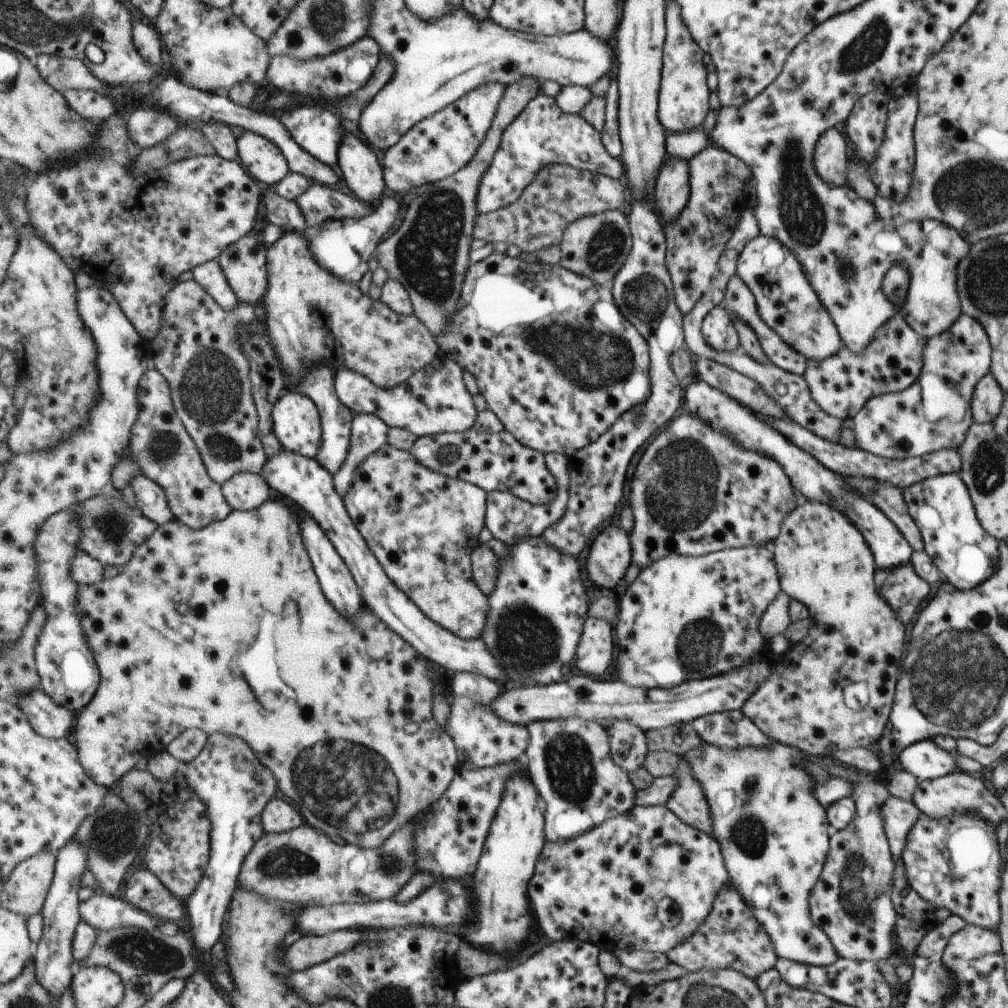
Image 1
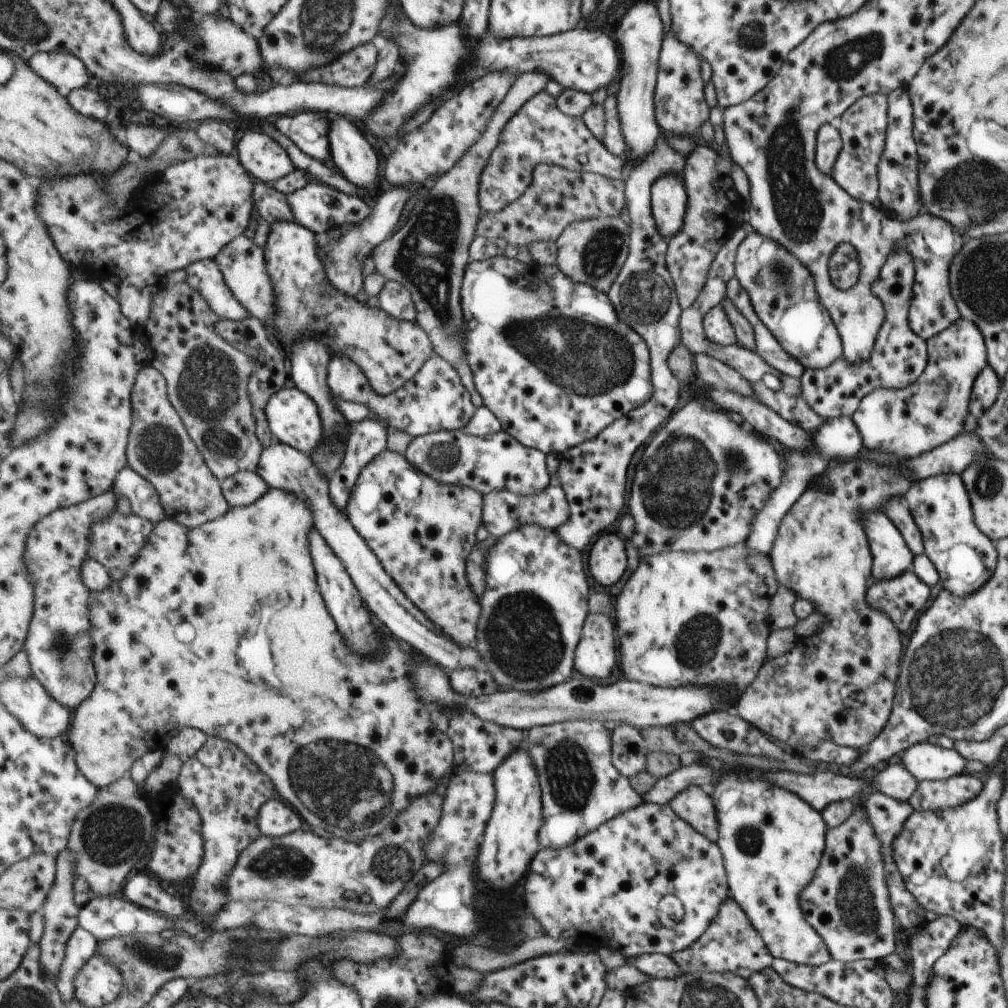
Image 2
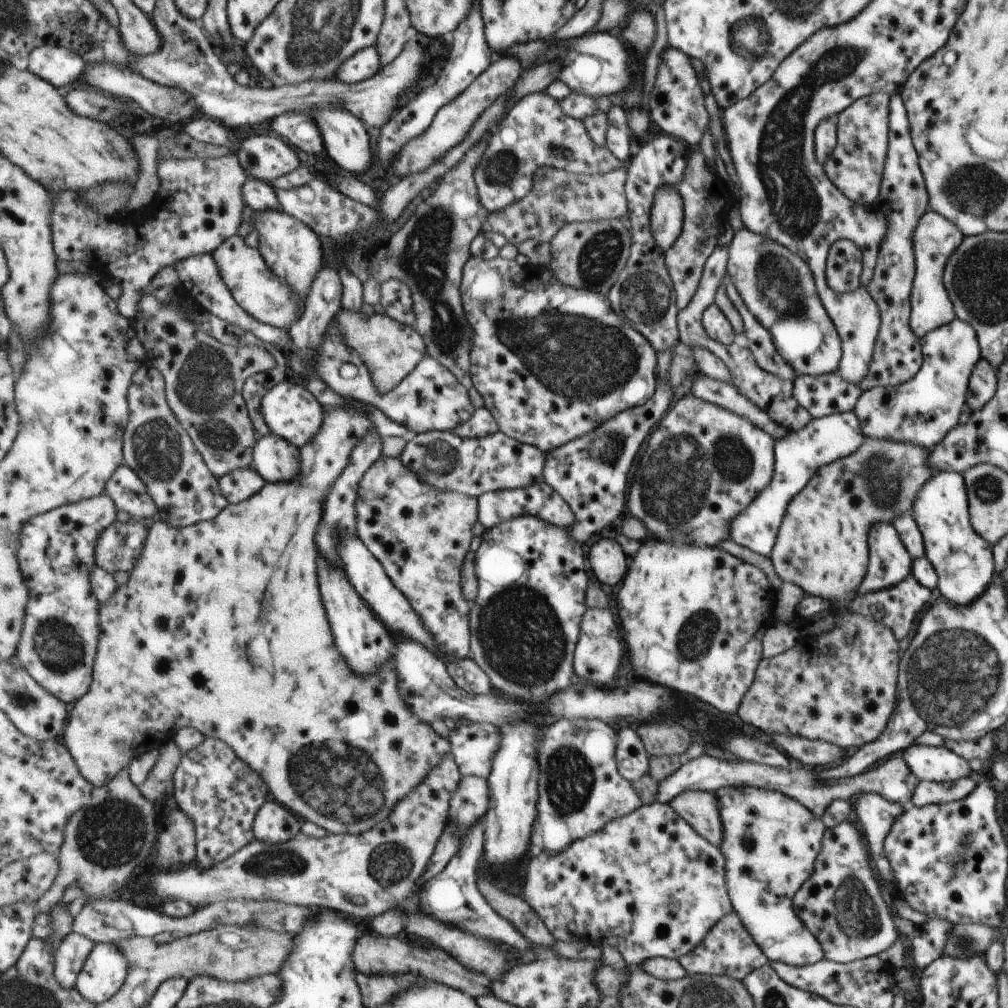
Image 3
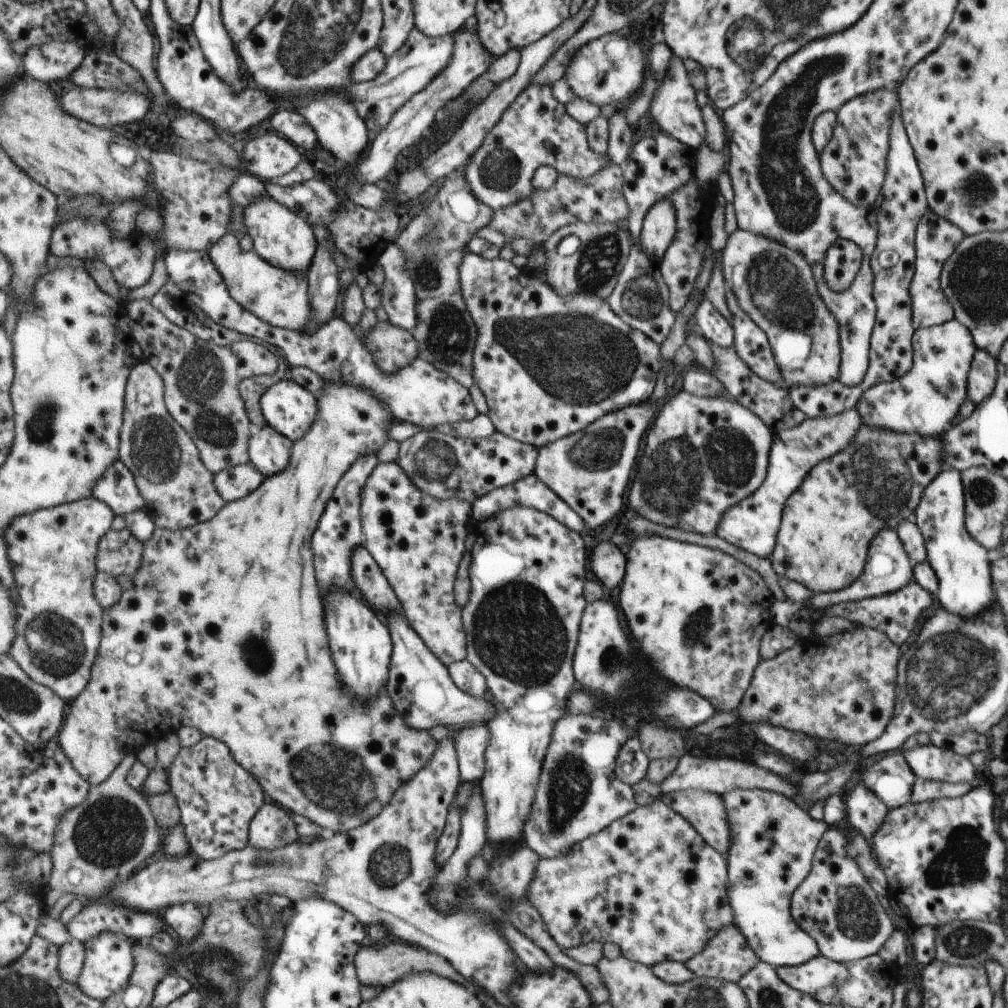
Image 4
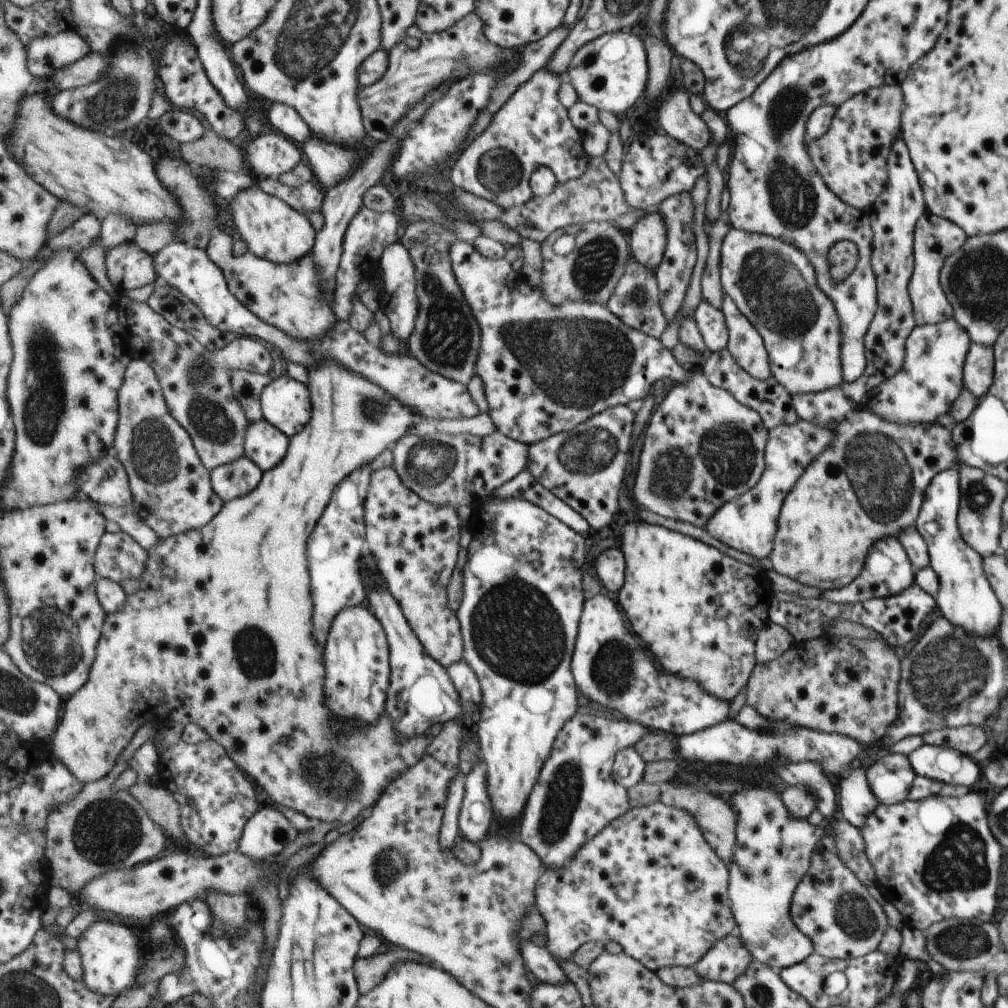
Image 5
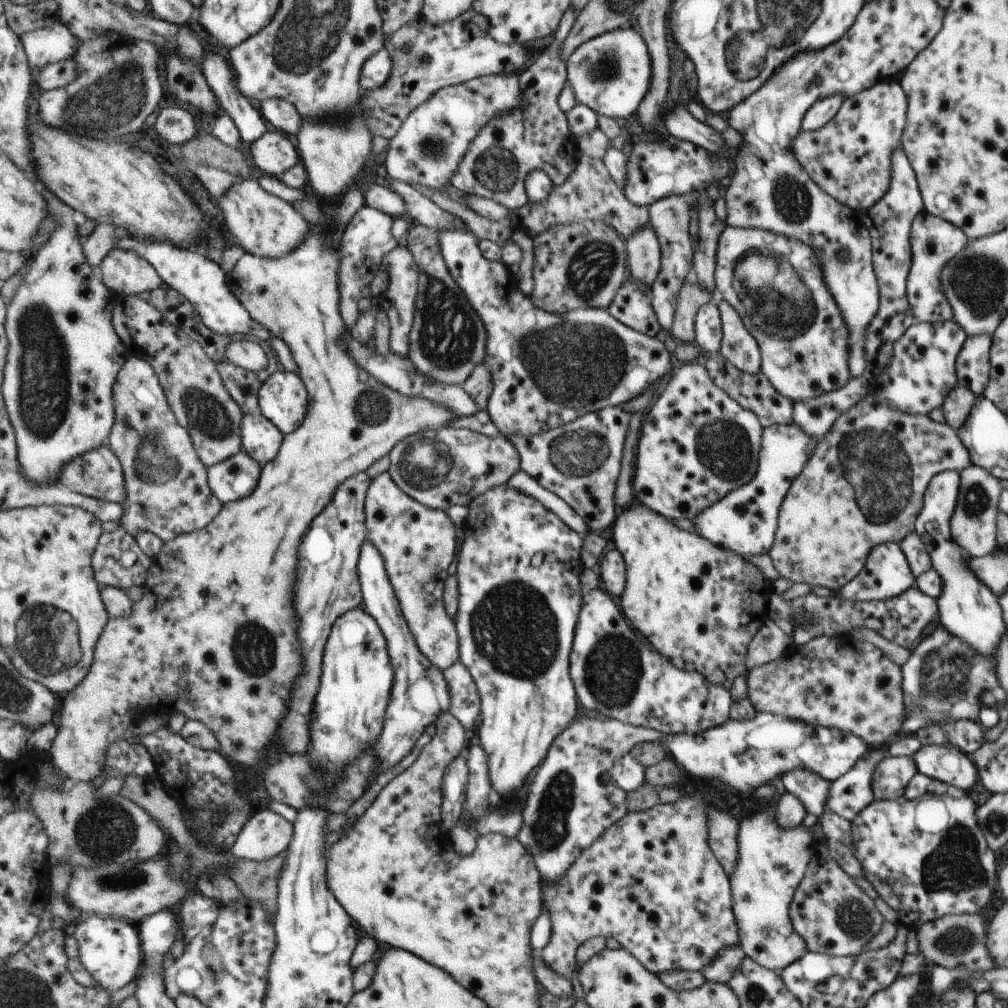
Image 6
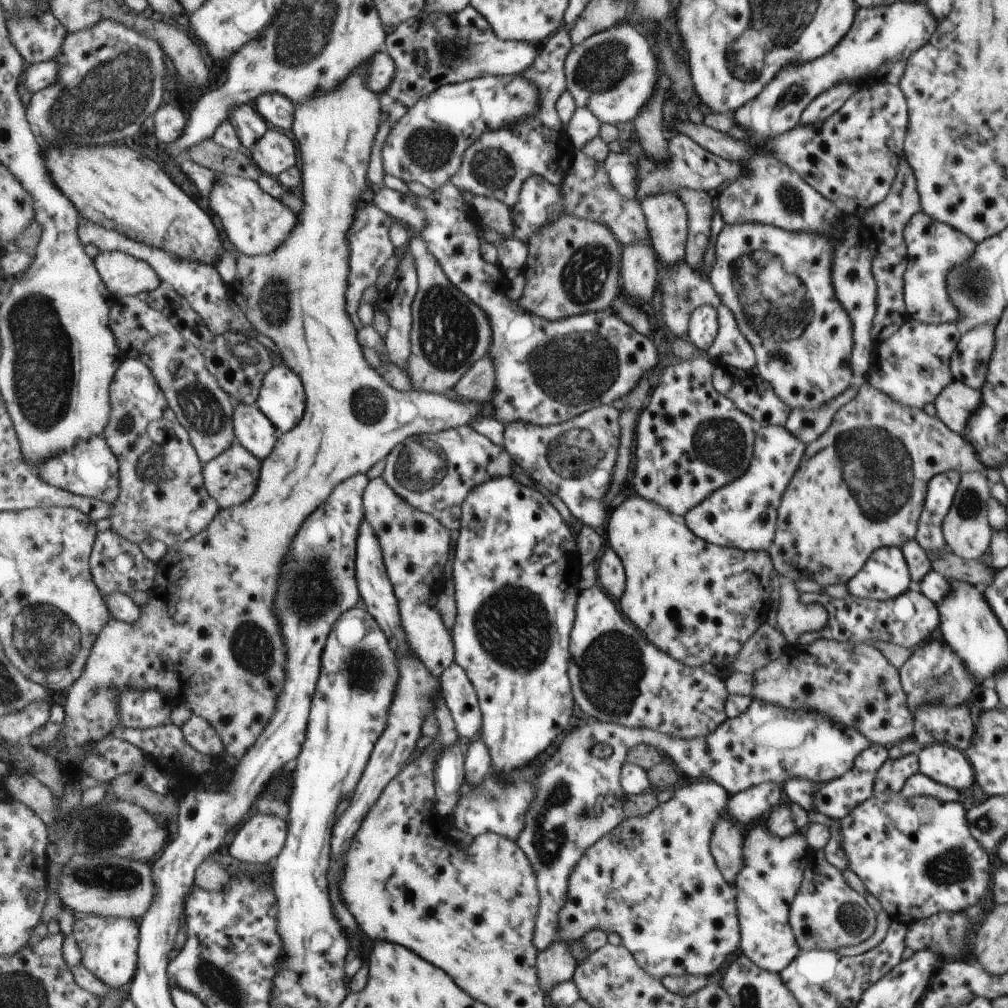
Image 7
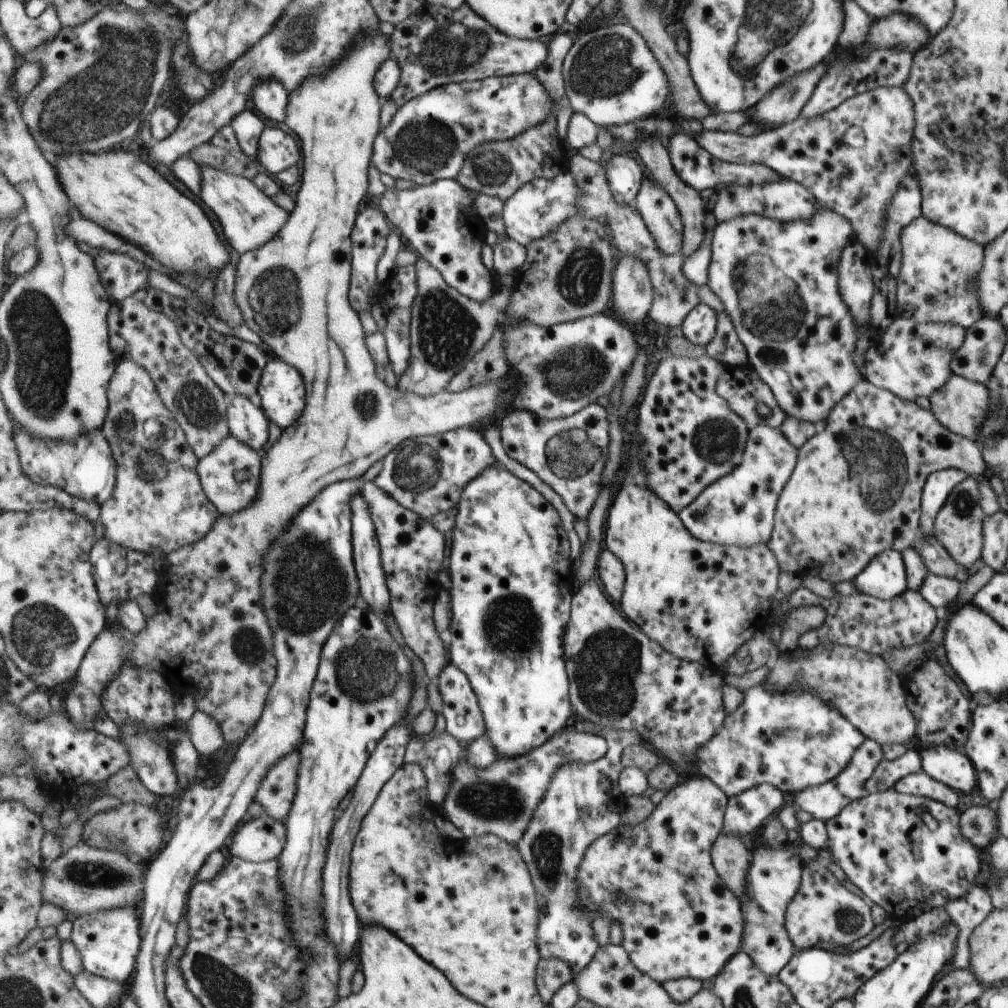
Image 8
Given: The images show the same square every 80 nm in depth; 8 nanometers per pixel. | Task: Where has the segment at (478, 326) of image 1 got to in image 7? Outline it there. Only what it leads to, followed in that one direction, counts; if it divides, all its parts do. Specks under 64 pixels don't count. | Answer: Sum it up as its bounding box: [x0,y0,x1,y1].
[373,182,657,427]

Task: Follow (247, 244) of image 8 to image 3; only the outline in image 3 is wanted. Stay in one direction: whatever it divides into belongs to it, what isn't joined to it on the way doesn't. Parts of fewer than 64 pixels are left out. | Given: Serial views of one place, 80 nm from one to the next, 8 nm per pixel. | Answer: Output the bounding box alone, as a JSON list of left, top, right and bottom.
[253,211,325,304]

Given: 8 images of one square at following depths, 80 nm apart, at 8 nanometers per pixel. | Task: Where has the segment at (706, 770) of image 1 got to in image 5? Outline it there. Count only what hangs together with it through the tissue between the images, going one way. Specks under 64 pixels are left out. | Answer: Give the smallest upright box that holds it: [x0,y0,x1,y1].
[727,788,823,970]

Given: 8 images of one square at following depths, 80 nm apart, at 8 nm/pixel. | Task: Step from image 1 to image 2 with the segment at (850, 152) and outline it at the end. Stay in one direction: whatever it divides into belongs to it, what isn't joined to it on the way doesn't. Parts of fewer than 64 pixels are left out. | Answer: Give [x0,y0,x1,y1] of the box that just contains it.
[814,126,842,176]

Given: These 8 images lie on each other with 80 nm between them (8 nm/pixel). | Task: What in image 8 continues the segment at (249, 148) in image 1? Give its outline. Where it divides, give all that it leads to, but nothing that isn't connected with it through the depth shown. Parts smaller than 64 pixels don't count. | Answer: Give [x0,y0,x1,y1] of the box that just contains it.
[258,128,301,176]

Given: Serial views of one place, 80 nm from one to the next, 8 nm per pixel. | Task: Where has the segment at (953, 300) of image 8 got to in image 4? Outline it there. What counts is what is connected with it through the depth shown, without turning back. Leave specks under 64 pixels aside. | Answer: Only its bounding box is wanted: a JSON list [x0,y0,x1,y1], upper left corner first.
[909,209,964,329]

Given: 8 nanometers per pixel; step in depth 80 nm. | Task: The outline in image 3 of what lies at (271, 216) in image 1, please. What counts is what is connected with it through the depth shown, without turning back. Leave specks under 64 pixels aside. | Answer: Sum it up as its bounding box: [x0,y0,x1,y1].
[243,176,284,212]

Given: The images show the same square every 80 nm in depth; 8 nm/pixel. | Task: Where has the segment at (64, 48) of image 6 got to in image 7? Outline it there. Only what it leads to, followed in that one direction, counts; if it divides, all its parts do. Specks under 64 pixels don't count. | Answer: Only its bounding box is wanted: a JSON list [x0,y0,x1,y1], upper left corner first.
[7,12,69,66]

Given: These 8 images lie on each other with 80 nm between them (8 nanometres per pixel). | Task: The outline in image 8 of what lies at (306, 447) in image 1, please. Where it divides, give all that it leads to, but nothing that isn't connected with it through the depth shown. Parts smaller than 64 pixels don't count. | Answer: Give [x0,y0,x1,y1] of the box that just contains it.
[257,357,306,430]

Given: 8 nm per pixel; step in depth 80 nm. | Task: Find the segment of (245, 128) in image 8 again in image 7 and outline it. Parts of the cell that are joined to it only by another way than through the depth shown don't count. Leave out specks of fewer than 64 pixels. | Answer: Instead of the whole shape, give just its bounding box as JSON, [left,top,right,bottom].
[228,103,269,150]

